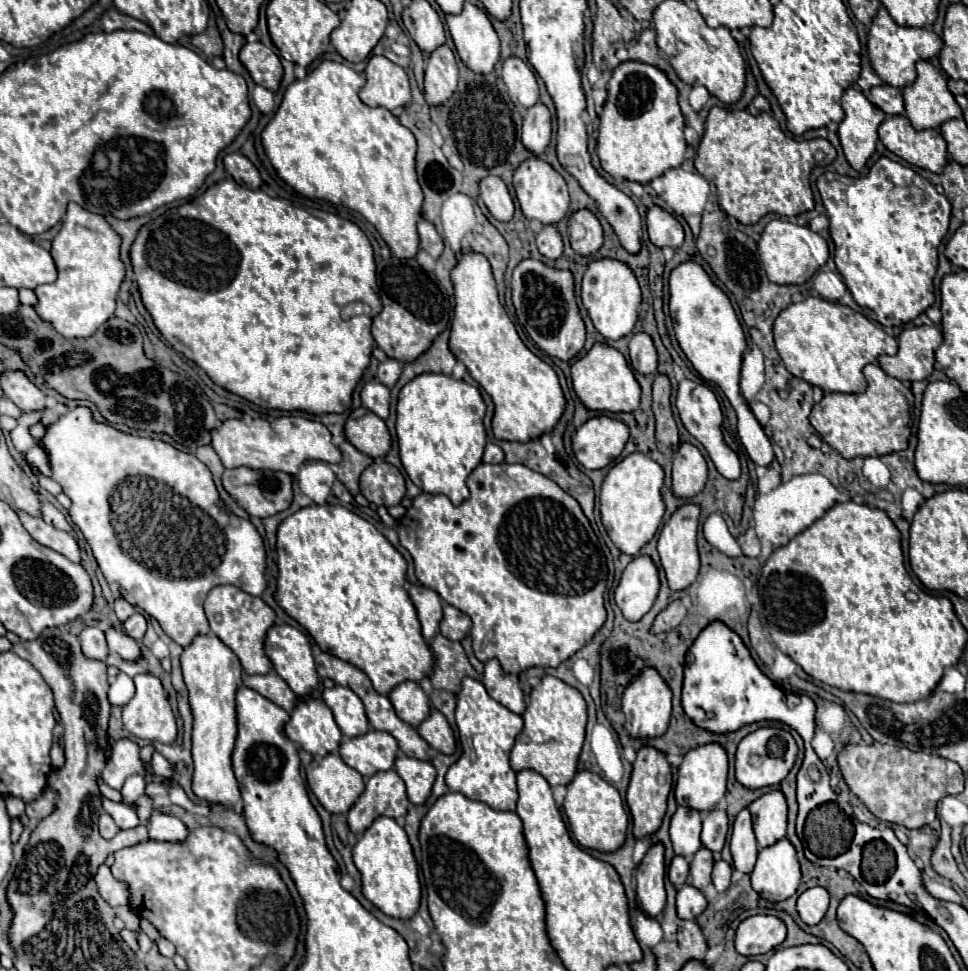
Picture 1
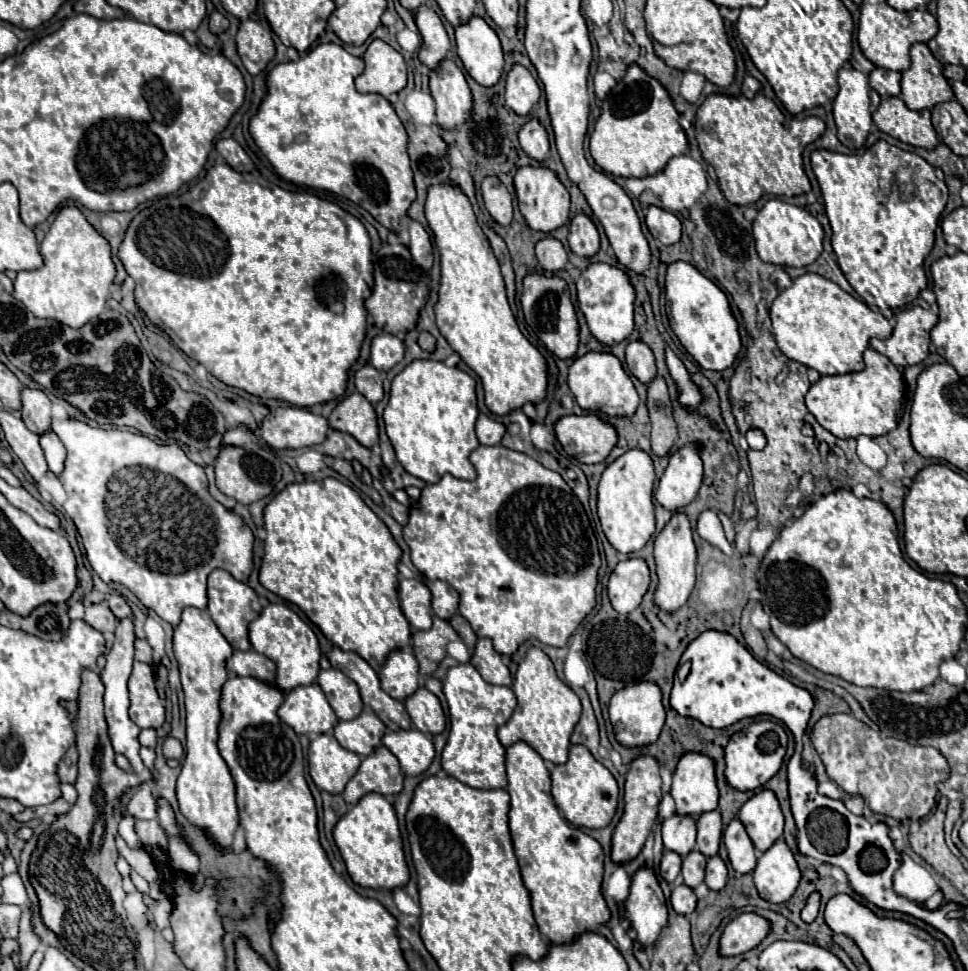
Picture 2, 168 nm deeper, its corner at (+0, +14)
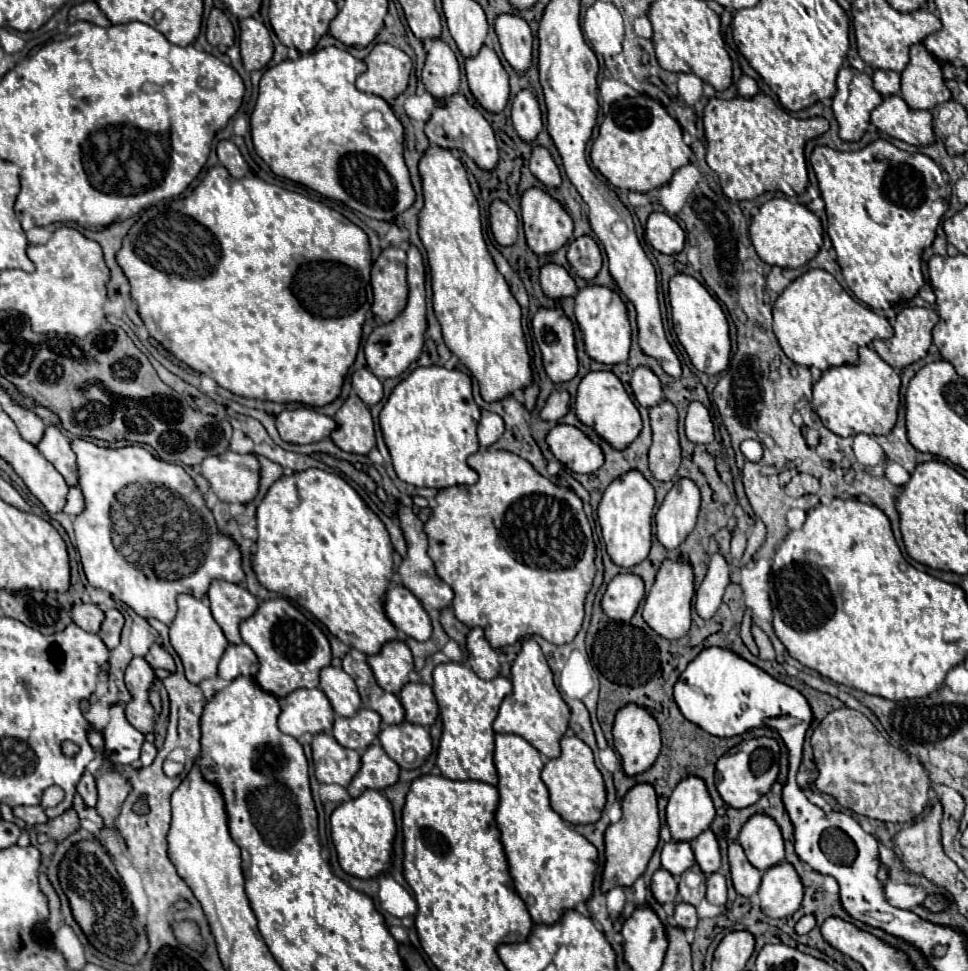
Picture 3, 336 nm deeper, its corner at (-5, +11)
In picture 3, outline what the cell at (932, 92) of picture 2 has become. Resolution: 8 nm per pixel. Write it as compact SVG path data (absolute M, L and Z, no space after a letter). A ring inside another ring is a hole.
M915 44L909 56L907 68L901 72L901 98L913 110L933 110L937 104L951 100L935 56L931 56L923 44Z

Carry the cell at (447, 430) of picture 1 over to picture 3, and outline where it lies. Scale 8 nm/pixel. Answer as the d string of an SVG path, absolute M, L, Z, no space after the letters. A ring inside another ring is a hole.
M429 366L415 368L405 380L401 380L391 392L387 404L379 414L379 424L383 430L385 444L393 458L393 468L397 476L413 486L425 488L449 488L457 484L475 484L477 472L469 468L467 458L479 450L477 442L477 424L481 418L481 410L471 394L471 378L461 370L447 370L445 366Z

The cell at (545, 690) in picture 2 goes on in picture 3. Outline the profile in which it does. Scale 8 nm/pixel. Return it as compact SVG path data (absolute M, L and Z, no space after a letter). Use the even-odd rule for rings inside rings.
M535 640L523 642L521 654L511 668L511 682L513 694L503 700L499 716L493 722L493 730L497 734L517 734L535 746L545 758L557 758L561 754L561 738L567 732L571 710L561 698L553 682L553 672Z

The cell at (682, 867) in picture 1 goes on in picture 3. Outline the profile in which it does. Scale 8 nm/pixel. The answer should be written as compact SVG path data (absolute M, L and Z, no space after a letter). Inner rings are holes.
M659 868L653 874L651 890L659 902L673 902L677 898L677 878L671 876L671 872L667 872L665 868Z

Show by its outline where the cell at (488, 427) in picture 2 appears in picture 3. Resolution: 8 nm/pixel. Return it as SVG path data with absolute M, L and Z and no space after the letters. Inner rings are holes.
M481 410L481 420L479 420L479 426L477 426L479 444L483 448L489 448L489 446L493 446L503 436L503 432L505 432L503 418L499 414Z

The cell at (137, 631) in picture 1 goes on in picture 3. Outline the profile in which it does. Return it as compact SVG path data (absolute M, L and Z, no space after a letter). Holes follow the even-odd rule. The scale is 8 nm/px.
M113 702L109 708L109 724L103 730L105 748L111 762L125 766L139 760L145 736L127 720L125 704Z

